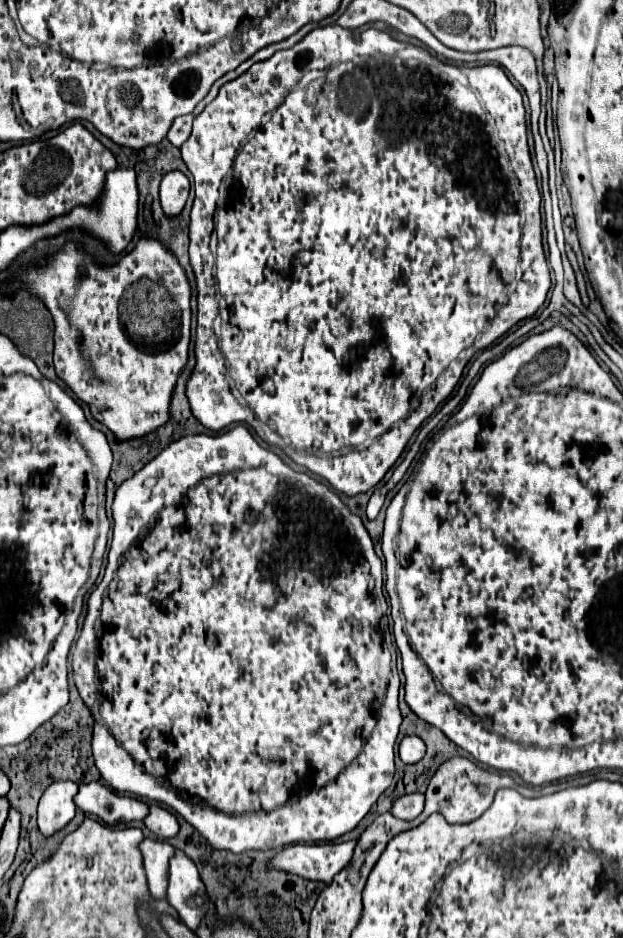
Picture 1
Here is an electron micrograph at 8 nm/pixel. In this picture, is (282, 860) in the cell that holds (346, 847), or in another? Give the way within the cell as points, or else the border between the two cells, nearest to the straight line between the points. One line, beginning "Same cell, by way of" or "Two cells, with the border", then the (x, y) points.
Same cell, by way of (300, 858)

